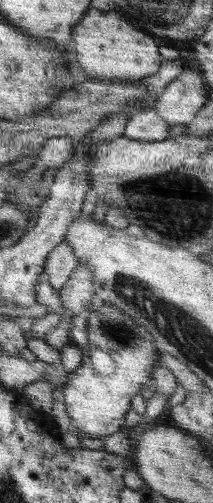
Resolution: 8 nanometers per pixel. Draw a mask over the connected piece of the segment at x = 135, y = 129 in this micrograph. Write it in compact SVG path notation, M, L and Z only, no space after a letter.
M154 107L134 114L127 121L124 137L139 142L162 141L171 137L172 125L162 119Z

